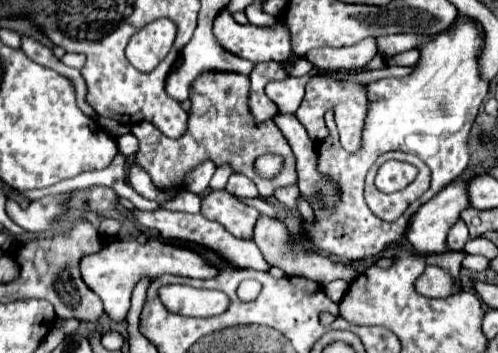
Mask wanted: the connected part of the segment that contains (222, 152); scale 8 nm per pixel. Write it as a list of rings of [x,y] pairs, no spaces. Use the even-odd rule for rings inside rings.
[[[203,72],[195,78],[189,92],[189,118],[187,118],[187,132],[181,138],[169,138],[161,134],[159,128],[145,128],[145,122],[137,122],[131,126],[131,134],[139,140],[139,150],[135,154],[135,162],[151,176],[153,184],[163,188],[181,188],[183,176],[189,172],[189,166],[211,158],[215,164],[229,162],[233,172],[245,174],[251,178],[261,196],[271,198],[273,190],[279,186],[295,184],[295,158],[289,142],[271,122],[259,122],[247,110],[247,92],[249,92],[249,78],[243,74],[233,72]],[[265,154],[277,154],[283,158],[283,168],[275,178],[263,178],[255,172],[255,160]]]

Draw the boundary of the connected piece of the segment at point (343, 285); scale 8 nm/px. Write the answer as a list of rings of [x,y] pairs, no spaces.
[[[333,280],[333,282],[329,282],[329,284],[325,286],[325,294],[327,294],[333,302],[339,302],[339,300],[345,296],[347,286],[349,286],[347,280]]]

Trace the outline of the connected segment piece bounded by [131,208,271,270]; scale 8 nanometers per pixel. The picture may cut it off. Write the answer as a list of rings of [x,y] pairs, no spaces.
[[[139,208],[131,210],[133,218],[145,226],[145,228],[155,228],[161,232],[163,238],[177,238],[177,240],[187,240],[187,242],[195,242],[201,246],[207,246],[215,252],[219,252],[221,256],[225,256],[225,260],[231,266],[241,266],[241,268],[253,268],[253,270],[269,270],[271,266],[265,262],[263,254],[259,252],[259,248],[255,246],[253,240],[239,240],[233,238],[233,234],[229,234],[221,224],[207,220],[201,214],[185,214],[185,212],[169,212],[169,210],[151,210],[151,212],[143,212]]]

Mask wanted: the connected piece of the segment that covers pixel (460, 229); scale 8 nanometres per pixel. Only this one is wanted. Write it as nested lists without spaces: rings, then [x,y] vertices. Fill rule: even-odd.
[[[459,218],[459,220],[451,226],[451,230],[449,230],[449,242],[447,242],[447,246],[449,246],[451,250],[461,250],[467,240],[469,240],[469,232],[467,232],[467,228],[465,228],[465,222]]]

